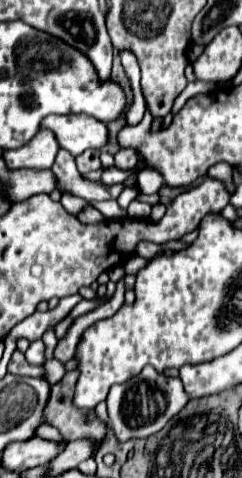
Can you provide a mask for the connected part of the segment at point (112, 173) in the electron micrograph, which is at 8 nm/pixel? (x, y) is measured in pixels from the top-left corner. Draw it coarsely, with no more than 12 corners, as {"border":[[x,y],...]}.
{"border":[[142,165],[131,171],[121,171],[115,166],[107,168],[100,181],[107,186],[122,183]]}

